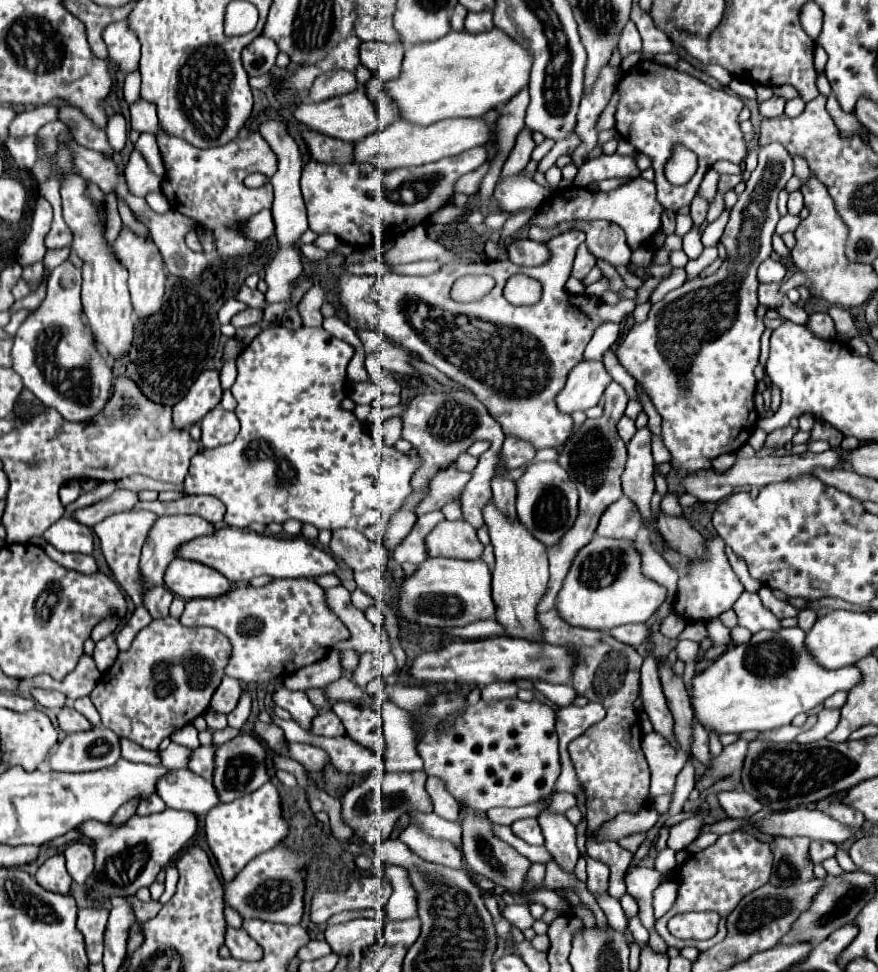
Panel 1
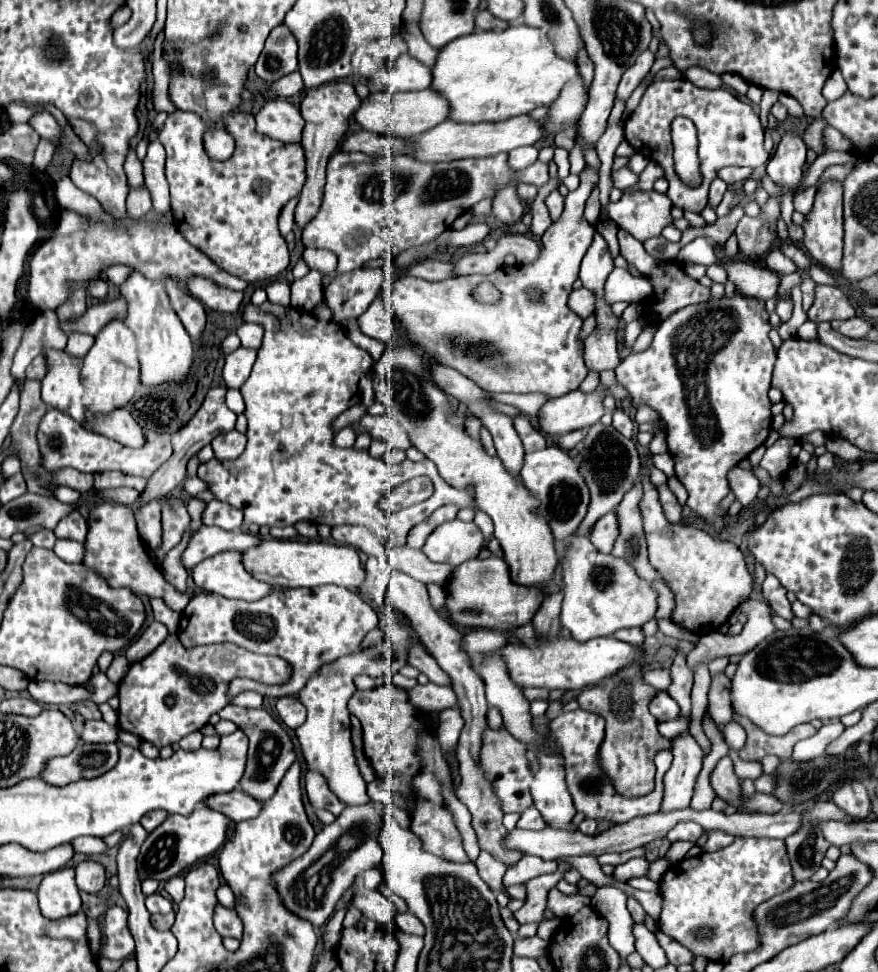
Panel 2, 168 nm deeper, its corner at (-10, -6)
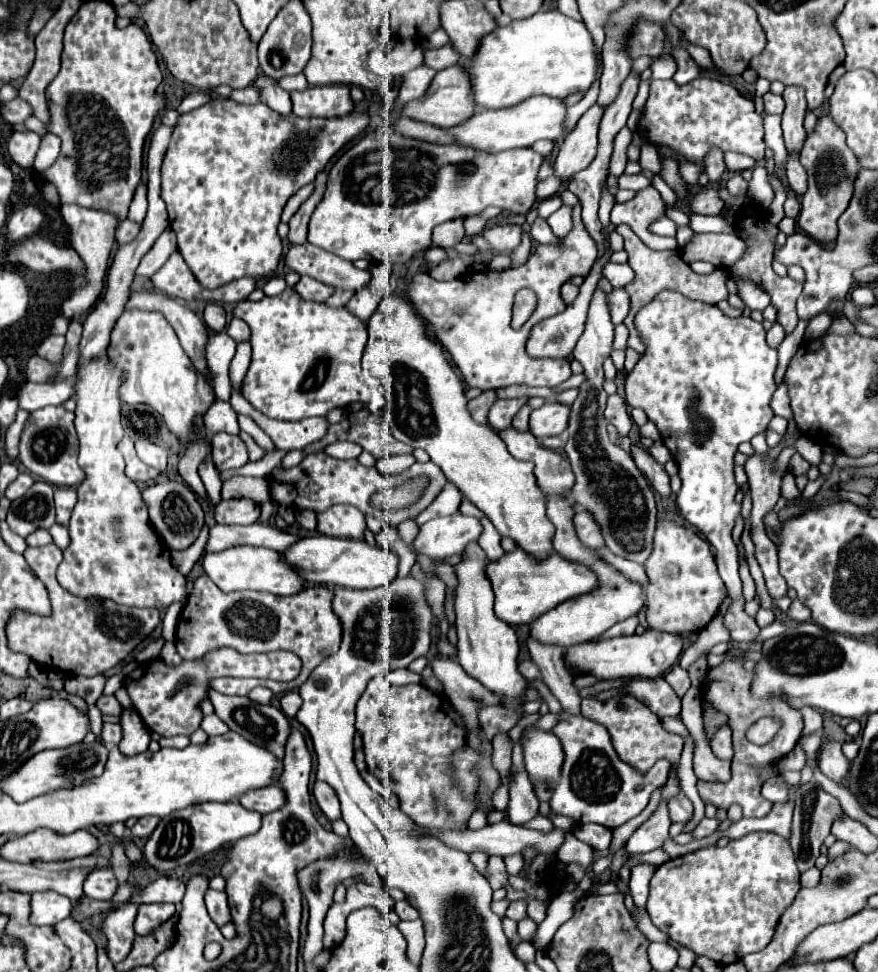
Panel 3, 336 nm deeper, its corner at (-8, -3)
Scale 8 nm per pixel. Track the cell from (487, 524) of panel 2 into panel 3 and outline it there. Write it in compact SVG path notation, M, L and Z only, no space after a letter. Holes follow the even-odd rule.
M484 517L482 521L482 527L484 527L484 531L482 531L482 535L480 535L480 539L478 539L478 543L480 543L480 547L486 551L486 555L488 555L488 561L496 561L496 559L500 559L502 555L504 555L504 549L502 549L502 545L500 545L500 533L496 531L496 527Z

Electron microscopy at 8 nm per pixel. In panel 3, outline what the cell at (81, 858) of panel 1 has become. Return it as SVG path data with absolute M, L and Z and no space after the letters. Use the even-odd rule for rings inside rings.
M112 869L94 871L94 873L88 875L88 879L84 883L84 893L92 899L108 901L108 899L114 897L116 891L118 891L118 879L116 879Z

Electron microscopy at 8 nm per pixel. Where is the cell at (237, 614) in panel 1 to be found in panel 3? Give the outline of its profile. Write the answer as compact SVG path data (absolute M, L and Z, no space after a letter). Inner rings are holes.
M200 575L194 581L194 591L182 609L176 627L176 649L186 661L204 659L206 653L220 647L232 647L240 653L264 653L264 651L292 651L302 661L302 671L292 681L272 681L272 679L236 679L236 677L216 677L210 687L224 695L248 695L254 687L268 687L272 693L286 693L298 689L312 669L338 651L342 639L342 627L332 613L332 593L328 587L310 585L302 593L278 597L264 591L232 591L222 593L214 581Z

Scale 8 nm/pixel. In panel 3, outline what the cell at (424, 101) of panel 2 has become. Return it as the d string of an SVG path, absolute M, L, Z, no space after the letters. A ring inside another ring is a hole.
M452 65L452 67L438 71L430 83L426 95L422 99L410 101L408 105L402 107L404 117L412 117L416 121L424 121L424 123L444 127L444 129L452 129L452 127L460 125L462 121L466 121L466 117L472 117L474 111L476 111L476 103L472 103L470 73L464 71L462 65Z

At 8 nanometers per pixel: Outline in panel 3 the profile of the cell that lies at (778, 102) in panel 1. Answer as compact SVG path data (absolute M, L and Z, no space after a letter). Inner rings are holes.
M766 93L762 99L764 99L764 111L766 111L766 113L782 115L782 111L784 111L784 99L782 99L782 95Z

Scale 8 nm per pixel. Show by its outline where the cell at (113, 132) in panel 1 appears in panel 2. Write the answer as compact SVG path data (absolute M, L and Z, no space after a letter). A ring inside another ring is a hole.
M130 148L130 152L126 154L124 172L126 172L126 178L128 178L128 182L130 182L130 186L132 186L132 188L136 188L136 186L142 186L142 184L144 184L144 178L142 178L142 162L136 158L134 148Z

